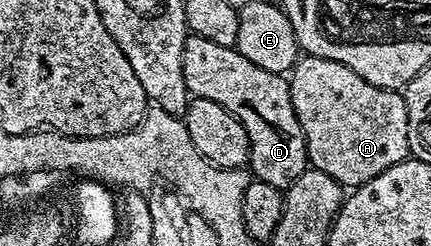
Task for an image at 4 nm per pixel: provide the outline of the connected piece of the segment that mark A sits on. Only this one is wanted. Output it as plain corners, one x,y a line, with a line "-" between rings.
304,54
289,72
291,100
301,121
310,166
354,189
373,181
409,155
407,100
398,90
378,87
337,61

